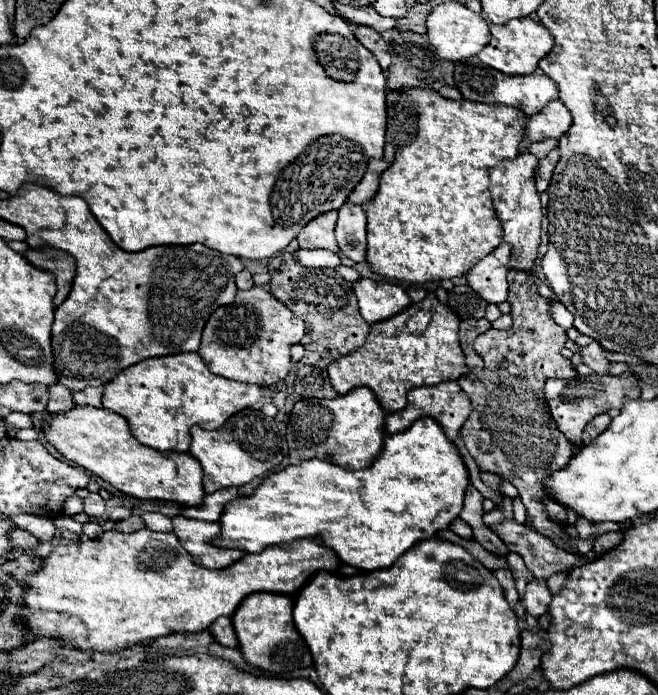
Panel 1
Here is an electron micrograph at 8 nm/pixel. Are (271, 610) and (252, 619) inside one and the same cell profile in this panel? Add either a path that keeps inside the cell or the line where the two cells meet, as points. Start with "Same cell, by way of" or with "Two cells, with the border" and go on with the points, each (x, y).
Same cell, by way of (259, 611)

